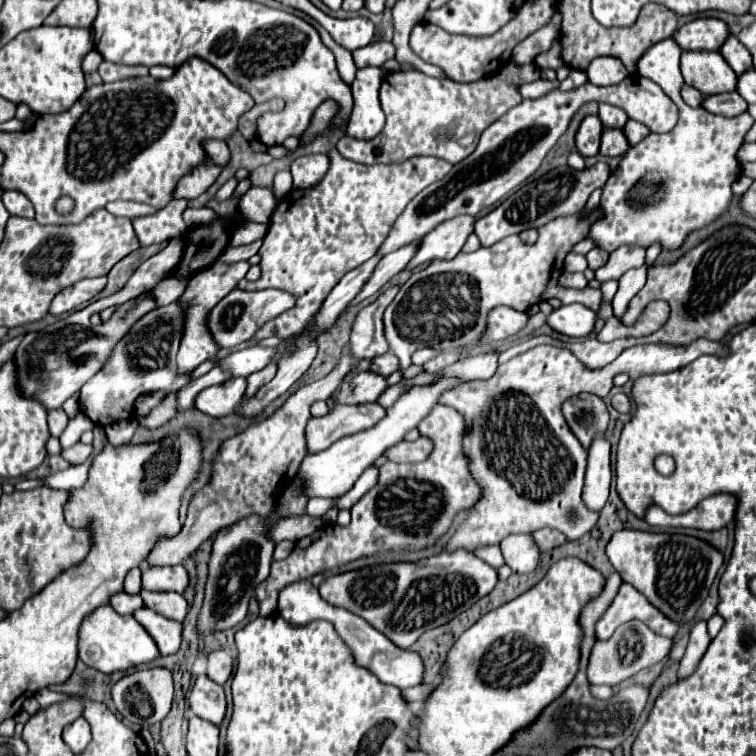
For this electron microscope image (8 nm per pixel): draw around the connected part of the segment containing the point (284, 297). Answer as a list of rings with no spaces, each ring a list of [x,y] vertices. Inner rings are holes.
[[[234,289],[230,291],[230,295],[226,295],[214,309],[210,315],[210,331],[214,335],[214,339],[220,343],[220,347],[236,347],[240,343],[250,341],[256,331],[270,319],[274,319],[276,315],[284,313],[286,309],[294,307],[294,299],[292,295],[280,291],[280,289],[262,289],[262,291],[242,291],[242,289]]]

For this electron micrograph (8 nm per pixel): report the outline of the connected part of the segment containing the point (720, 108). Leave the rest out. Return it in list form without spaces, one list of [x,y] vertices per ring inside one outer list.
[[[732,91],[732,93],[720,93],[720,95],[706,97],[704,109],[714,115],[736,117],[736,115],[742,115],[744,111],[748,111],[748,103],[740,97],[738,91]]]

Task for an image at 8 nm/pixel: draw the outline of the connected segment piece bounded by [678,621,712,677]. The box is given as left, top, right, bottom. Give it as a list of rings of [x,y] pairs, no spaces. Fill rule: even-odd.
[[[694,621],[692,631],[690,631],[690,639],[688,639],[688,649],[680,661],[678,677],[686,677],[696,669],[696,663],[704,655],[704,651],[708,649],[710,641],[712,639],[706,633],[706,621]]]

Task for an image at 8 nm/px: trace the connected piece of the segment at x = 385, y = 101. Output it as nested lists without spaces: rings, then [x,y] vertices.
[[[512,61],[474,83],[434,79],[420,71],[388,73],[380,87],[380,105],[386,113],[384,131],[370,141],[344,135],[338,141],[338,153],[354,163],[400,163],[414,155],[432,155],[456,165],[476,149],[480,133],[494,123],[496,117],[502,117],[522,101],[516,85],[536,79],[540,79],[538,67],[516,65]]]

